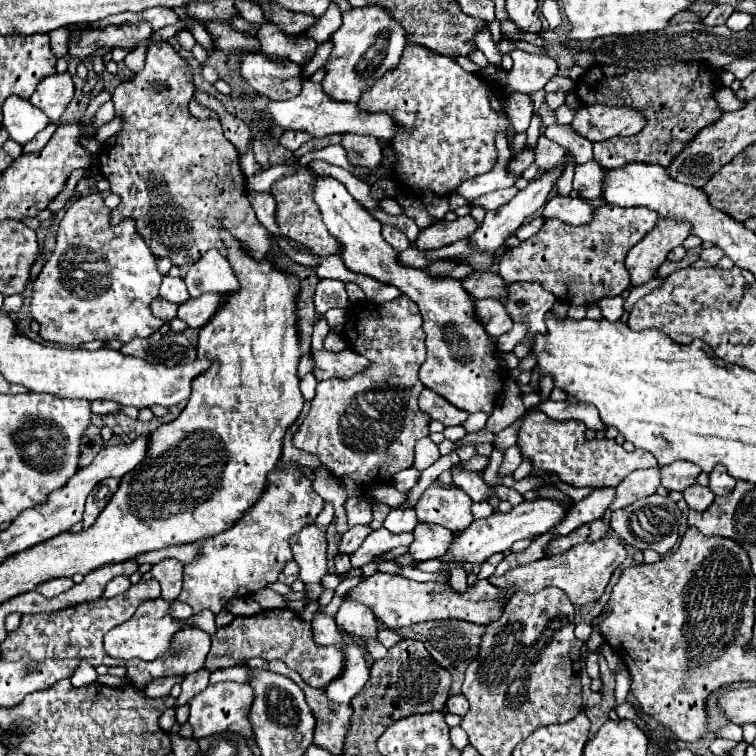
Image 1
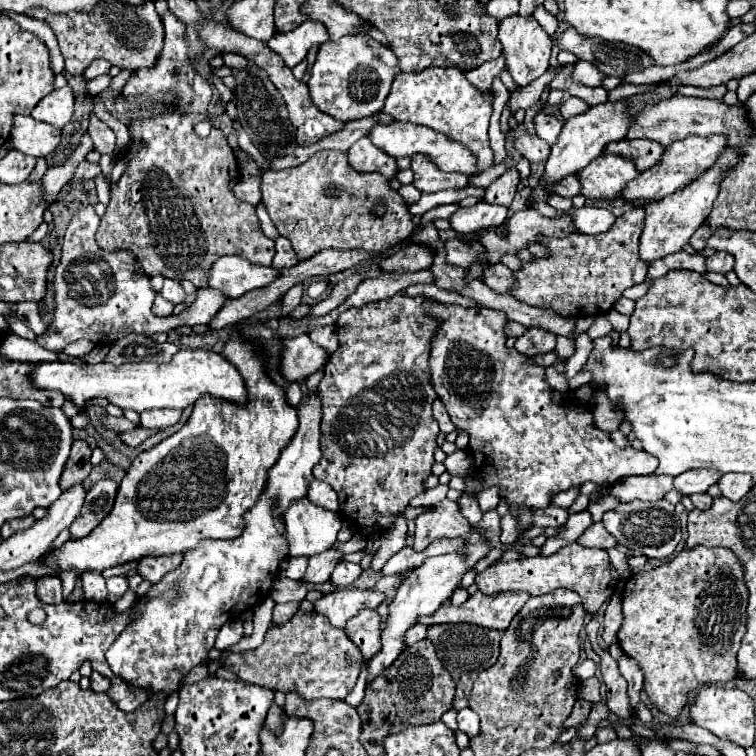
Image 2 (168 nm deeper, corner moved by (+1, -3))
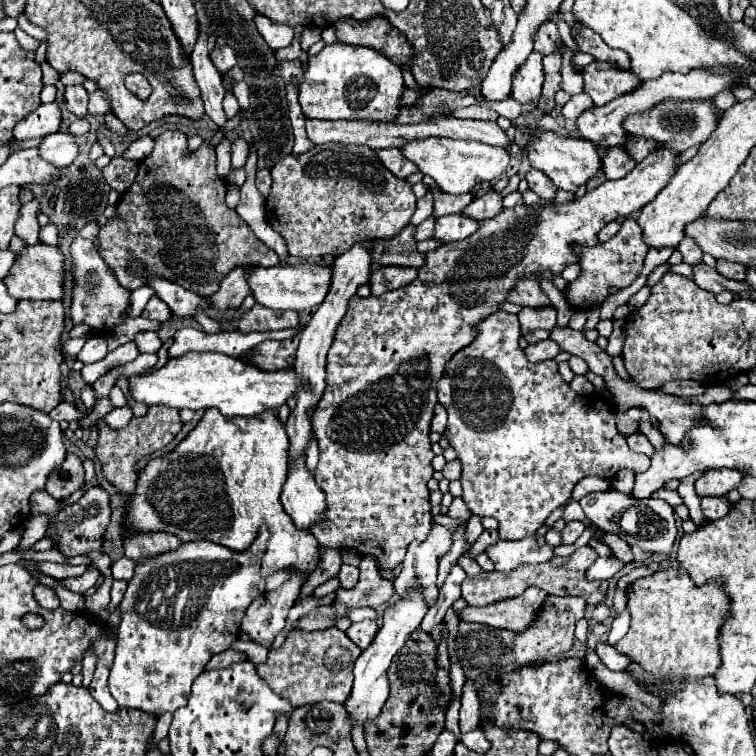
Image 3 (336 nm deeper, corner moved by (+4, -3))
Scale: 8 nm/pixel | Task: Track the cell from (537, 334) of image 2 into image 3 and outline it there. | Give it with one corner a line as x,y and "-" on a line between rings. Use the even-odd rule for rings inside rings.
543,340
543,342
537,342
535,346
527,346
525,348
525,356
533,364
539,364
539,362
545,362
545,360
553,360
559,352
561,352
561,348
553,340

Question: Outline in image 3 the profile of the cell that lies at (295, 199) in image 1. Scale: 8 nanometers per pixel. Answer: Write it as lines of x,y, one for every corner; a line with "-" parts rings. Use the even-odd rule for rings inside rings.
321,144
299,156
285,156
271,168
273,188
267,200
267,220
287,242
289,254
317,258
323,254
339,256
355,242
373,238
393,238
405,228
415,212
415,194
407,180
391,174
377,152
355,144

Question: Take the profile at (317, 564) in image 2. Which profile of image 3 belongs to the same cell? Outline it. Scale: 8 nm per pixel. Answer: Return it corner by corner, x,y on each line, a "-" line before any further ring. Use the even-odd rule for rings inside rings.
295,574
277,590
261,594
243,616
241,632
245,632
253,642
271,650
275,636
285,628
285,620
289,608
295,604
303,578
295,578

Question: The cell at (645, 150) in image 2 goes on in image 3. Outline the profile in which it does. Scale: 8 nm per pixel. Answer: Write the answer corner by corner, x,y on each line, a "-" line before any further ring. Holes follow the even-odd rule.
619,146
609,148
609,154
607,154
607,158
603,160
603,172
605,172
605,178
607,178
607,180
623,178
623,176
629,174
633,168
635,168
635,162
631,160
631,156
629,156
623,148
619,148

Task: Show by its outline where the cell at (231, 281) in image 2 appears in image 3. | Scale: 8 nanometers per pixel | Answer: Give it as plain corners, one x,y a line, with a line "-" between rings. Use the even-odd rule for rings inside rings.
301,262
295,266
279,264
271,268
257,266
257,268
251,268
249,272
249,286
253,290
255,300
265,308
303,312
303,310
313,310
325,300
331,286
331,276
333,276
331,266
325,266
321,262

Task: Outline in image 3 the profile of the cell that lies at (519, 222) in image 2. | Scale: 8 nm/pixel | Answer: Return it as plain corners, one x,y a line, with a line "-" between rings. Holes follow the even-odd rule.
655,150
641,164
637,164
625,178
621,178
621,180
605,180
601,186
585,192
585,196
581,196
581,198
573,198
573,200
563,202
563,204
545,204
545,206
539,206
539,204
533,204
533,206
517,204
513,208
505,208
497,216
481,222
477,232
471,234
471,238
465,238
461,242
451,242
451,244
439,246
433,252
427,252
425,254
425,266
419,268
419,274
417,274
419,278
415,282
411,282
411,286
387,292
383,296
369,296
369,298
353,296
349,300
347,314
343,316
341,324
337,326
333,344
331,344
329,354
327,354
327,378
325,378
327,388
325,388
321,400
319,400
319,406
315,408
315,414
311,416
311,426
313,426
313,432
315,432
317,440
319,440
319,452
321,452
321,458
319,458
319,464
317,464
317,470
315,470
315,482
327,494
327,500
325,500
327,510
323,514
323,520
311,524
311,534
319,540
321,546
355,550
361,556
373,556
377,560
379,568
395,570
403,562
407,546
413,540
425,540
427,538
427,534
433,528
427,482
433,478
431,460
435,456
433,450
431,450
431,440
429,440
429,424
431,424
431,418
433,418
433,408
437,406
437,382
439,382
439,378
443,378
447,362
453,358
455,352
459,352
463,346
469,346
475,340
477,324
481,320
485,320
487,316
495,314
499,310
499,306
503,302
507,302
507,294
515,288
515,282
519,278
553,280
553,276
559,276
565,270
565,266
579,262
579,254
575,252
575,246
595,246
599,242
597,234
605,224
609,224
611,220
623,220
629,214
641,210
645,204
649,204
667,186
667,182
675,174
675,158
677,156
675,154
667,154
667,150

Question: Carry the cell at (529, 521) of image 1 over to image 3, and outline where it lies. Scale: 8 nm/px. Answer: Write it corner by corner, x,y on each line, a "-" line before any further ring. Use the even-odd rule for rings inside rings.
419,588
409,590
407,598
401,598
397,604
389,606
383,614
383,626
377,632
373,644
363,650
363,654
357,658
353,672
355,672
355,684
351,690
351,696
345,700
345,710
349,714
351,726
355,724
365,724
367,720
373,720
379,716
379,710
383,708
385,700
389,698
389,680
387,680
387,668
393,660
393,656
399,652
399,648
403,646
403,642
407,640
407,634
411,634
411,630
417,630
423,616
427,614
427,604
423,602
423,592

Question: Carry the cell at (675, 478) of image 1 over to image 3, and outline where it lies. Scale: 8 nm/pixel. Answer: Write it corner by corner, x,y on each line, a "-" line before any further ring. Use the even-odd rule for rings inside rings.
729,468
707,470
695,482
695,490
699,496
723,496
723,494
735,490
739,486
741,478
743,478
743,472
739,472
739,470
729,470

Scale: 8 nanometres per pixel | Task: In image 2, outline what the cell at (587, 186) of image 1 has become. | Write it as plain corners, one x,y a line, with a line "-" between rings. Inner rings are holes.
572,174
570,178
564,178
560,184
556,184
552,192
560,194
560,196
564,196
564,198
572,198
572,196
580,194
580,190
582,190
582,184
580,184
578,176
574,176
574,174

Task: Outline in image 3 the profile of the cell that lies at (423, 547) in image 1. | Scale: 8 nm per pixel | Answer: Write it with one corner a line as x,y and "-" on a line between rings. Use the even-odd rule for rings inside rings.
463,554
461,558
459,558
459,564
461,564
461,568
467,572
467,576
483,576
483,574
487,574
477,562
473,562
471,558
469,558
469,554

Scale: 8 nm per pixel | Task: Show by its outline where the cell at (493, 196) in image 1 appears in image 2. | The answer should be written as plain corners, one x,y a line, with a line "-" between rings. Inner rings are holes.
478,200
470,208
460,208
450,224
456,232
474,232
490,226
500,226
508,218
508,208
502,204
490,204
486,200

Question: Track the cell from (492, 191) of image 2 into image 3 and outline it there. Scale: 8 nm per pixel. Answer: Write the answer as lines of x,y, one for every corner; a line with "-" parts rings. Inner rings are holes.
487,192
487,194
475,198
463,210
463,216
473,218
477,222
483,222
483,220
489,220
491,216
495,216
499,210
501,210
501,194
499,192

